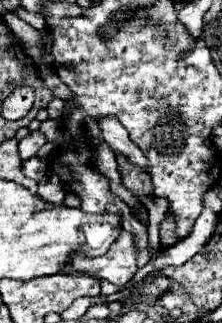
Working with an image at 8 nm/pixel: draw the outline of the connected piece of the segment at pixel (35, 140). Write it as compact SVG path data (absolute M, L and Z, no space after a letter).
M33 131L29 137L25 137L19 143L19 157L21 157L21 161L27 161L29 157L37 155L37 151L39 151L41 145L45 145L45 137L39 135L39 131Z

